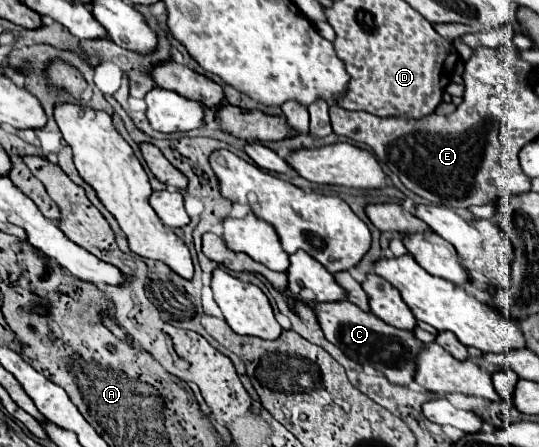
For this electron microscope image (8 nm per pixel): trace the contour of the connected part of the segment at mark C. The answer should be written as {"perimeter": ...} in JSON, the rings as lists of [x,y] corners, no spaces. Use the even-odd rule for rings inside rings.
{"perimeter":[[[336,301],[336,303],[318,303],[314,307],[320,327],[326,335],[326,339],[334,345],[338,345],[350,359],[372,365],[376,371],[380,371],[390,383],[394,385],[410,385],[416,375],[416,361],[422,353],[424,343],[414,337],[412,331],[396,329],[382,319],[378,319],[374,313],[366,313],[360,307],[356,307],[350,301]]]}

